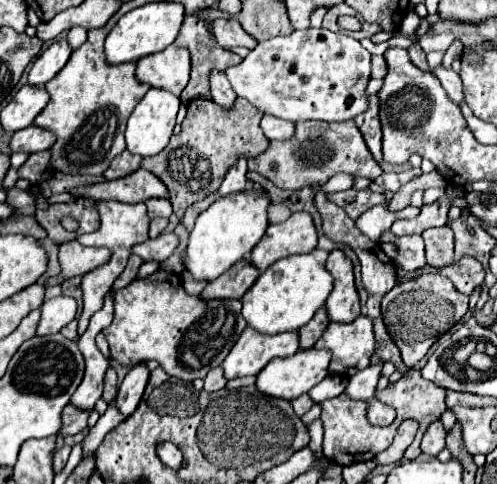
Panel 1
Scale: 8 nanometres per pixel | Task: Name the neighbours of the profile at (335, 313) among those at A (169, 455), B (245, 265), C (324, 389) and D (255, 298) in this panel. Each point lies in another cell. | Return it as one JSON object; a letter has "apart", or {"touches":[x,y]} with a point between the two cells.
{"A":"apart","B":"apart","C":"apart","D":{"touches":[332,283]}}

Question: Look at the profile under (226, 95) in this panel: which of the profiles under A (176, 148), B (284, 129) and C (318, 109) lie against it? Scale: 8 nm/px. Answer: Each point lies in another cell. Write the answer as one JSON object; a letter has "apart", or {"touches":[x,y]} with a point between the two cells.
{"A":{"touches":[222,106]},"B":"apart","C":{"touches":[230,84]}}

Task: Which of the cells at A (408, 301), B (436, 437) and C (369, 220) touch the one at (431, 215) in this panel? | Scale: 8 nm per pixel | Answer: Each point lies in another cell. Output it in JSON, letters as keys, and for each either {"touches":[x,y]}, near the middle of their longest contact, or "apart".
{"A":"apart","B":"apart","C":{"touches":[405,218]}}

